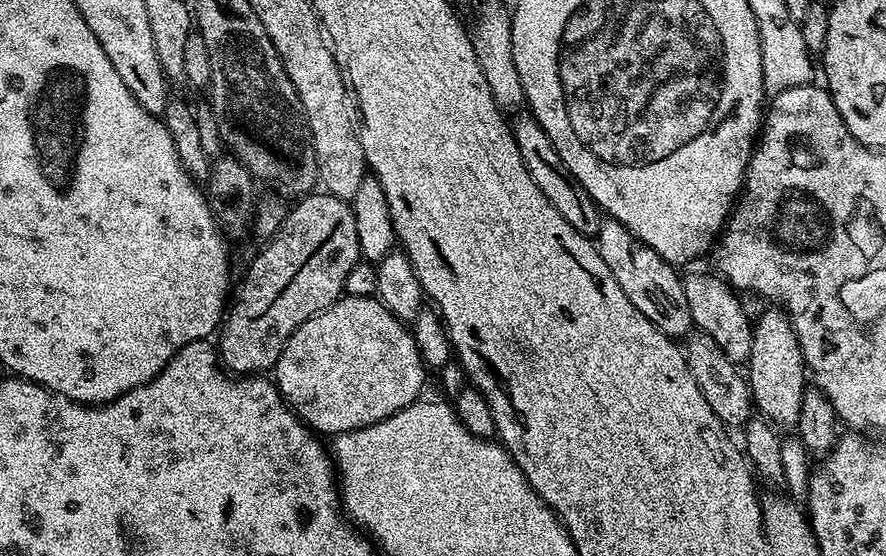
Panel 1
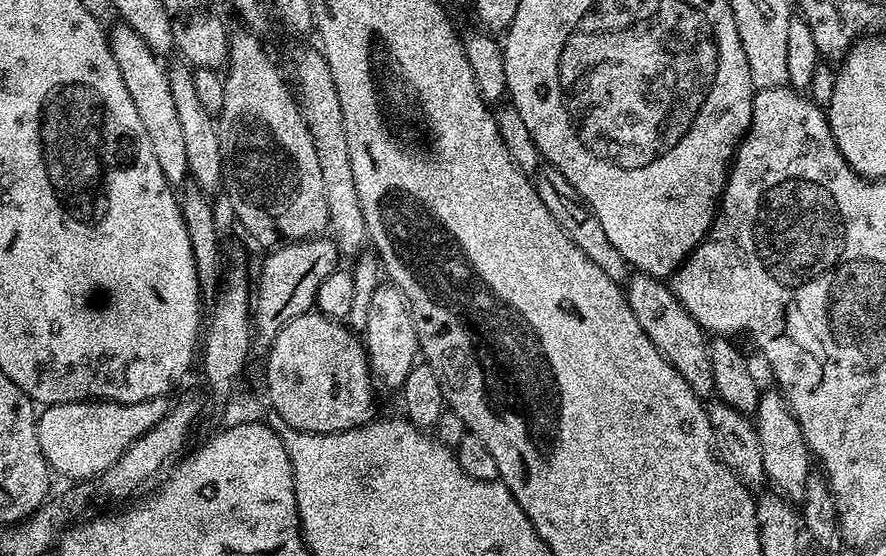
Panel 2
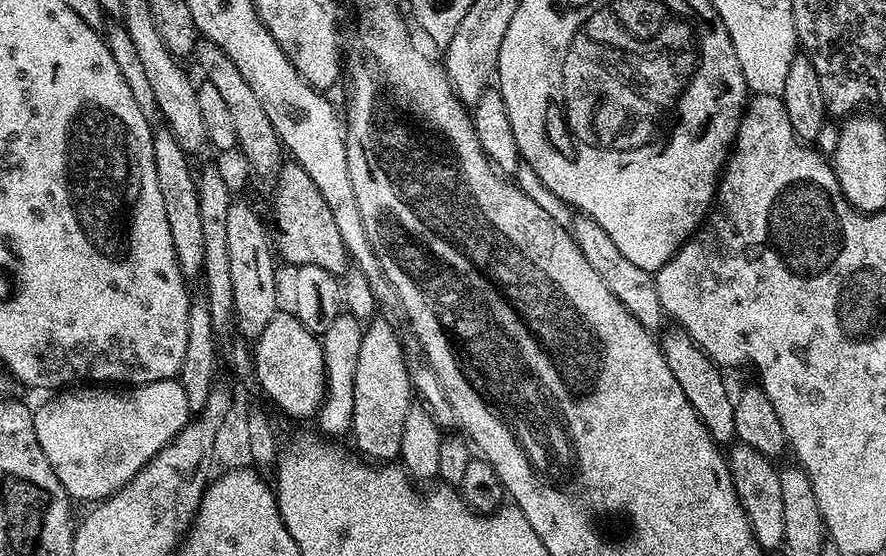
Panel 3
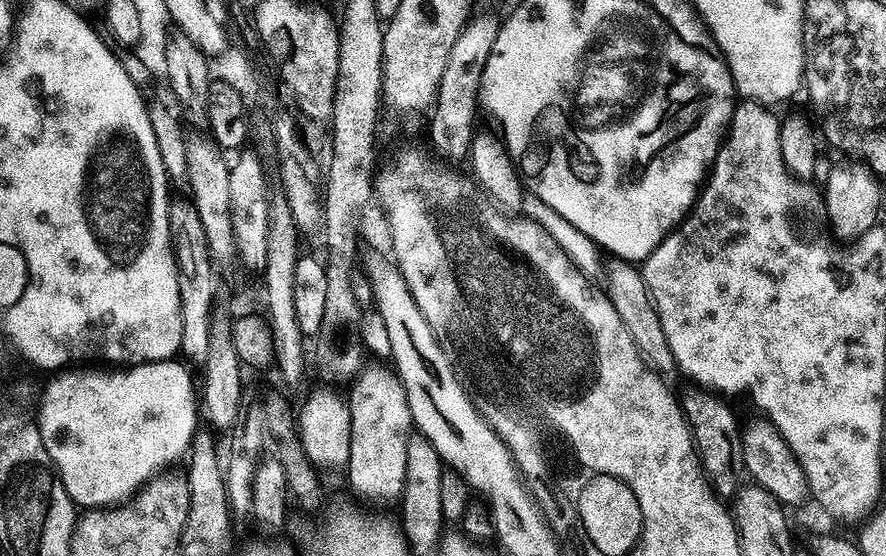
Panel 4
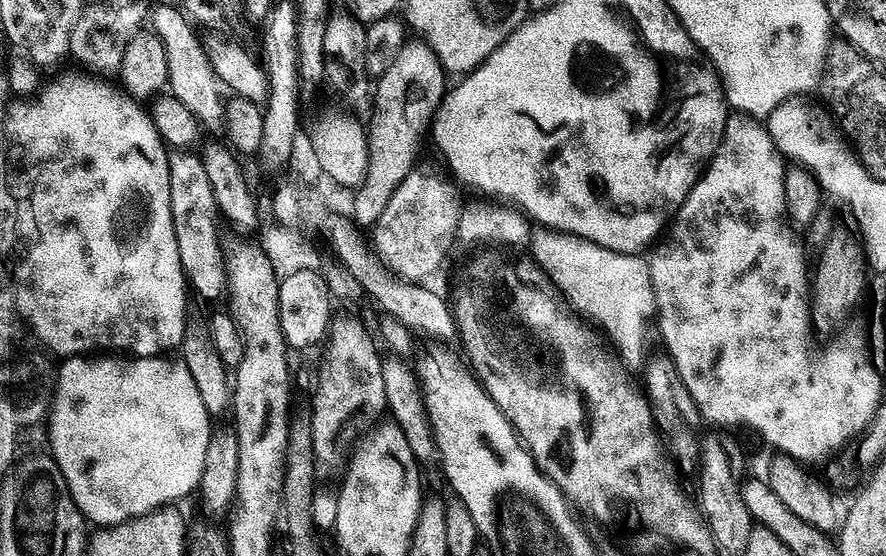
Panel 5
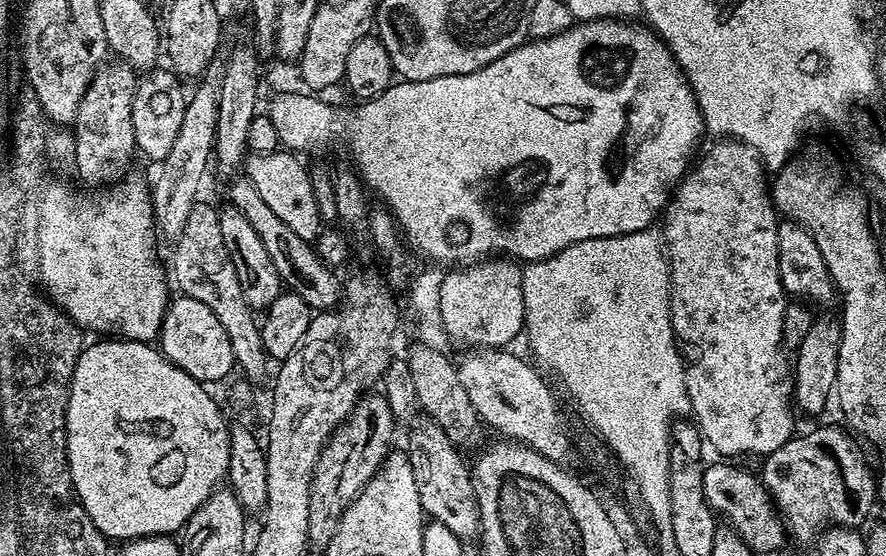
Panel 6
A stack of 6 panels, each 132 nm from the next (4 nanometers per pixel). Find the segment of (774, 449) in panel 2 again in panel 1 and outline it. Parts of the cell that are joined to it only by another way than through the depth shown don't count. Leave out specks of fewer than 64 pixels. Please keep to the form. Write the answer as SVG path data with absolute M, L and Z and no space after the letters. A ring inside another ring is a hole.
M770 307L753 323L750 368L746 370L746 377L755 409L771 423L792 428L799 420L803 394L808 387L807 364L791 317L781 307Z

